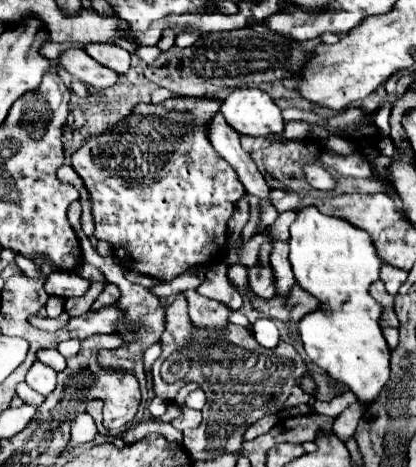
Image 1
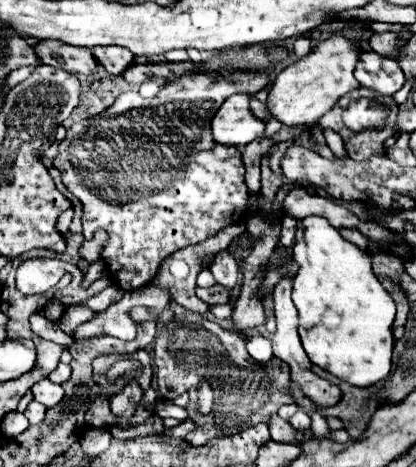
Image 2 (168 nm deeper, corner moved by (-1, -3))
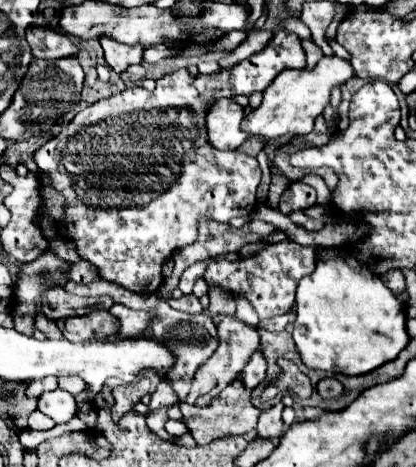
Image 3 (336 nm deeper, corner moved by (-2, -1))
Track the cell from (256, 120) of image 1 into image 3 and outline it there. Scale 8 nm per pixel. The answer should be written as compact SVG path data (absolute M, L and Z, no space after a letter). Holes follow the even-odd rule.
M221 98L211 104L207 112L207 132L209 142L217 150L237 150L249 134L241 130L243 106L231 98Z

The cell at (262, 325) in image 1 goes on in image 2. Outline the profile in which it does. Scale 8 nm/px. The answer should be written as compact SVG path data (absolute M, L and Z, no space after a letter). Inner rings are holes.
M254 334L246 340L246 350L250 354L250 358L254 362L268 362L274 354L272 354L272 342L268 342L268 338L260 338L262 334Z

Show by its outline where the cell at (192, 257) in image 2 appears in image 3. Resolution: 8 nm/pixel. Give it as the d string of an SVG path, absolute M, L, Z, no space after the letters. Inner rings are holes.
M193 294L181 296L179 300L169 300L169 306L173 306L175 310L181 310L181 312L189 312L189 314L197 314L197 312L203 310L199 300Z

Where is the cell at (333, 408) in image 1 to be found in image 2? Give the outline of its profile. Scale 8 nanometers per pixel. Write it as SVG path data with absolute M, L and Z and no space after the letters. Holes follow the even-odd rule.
M298 410L289 422L296 430L307 430L311 426L311 418L301 410Z

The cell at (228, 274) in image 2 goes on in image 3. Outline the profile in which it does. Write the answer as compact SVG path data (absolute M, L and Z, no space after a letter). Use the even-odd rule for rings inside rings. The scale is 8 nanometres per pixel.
M235 294L235 302L237 302L237 312L235 312L237 318L241 318L249 326L257 326L259 324L259 316L253 310L249 298L245 294Z

